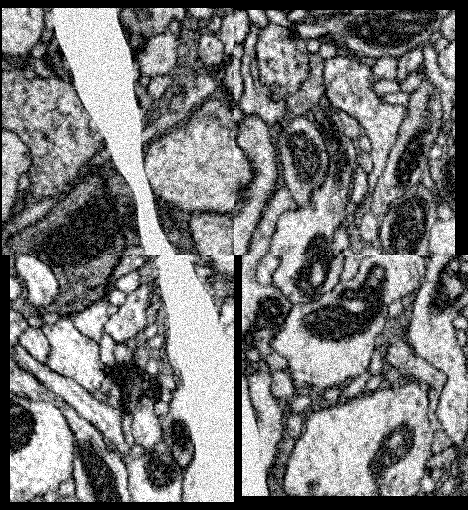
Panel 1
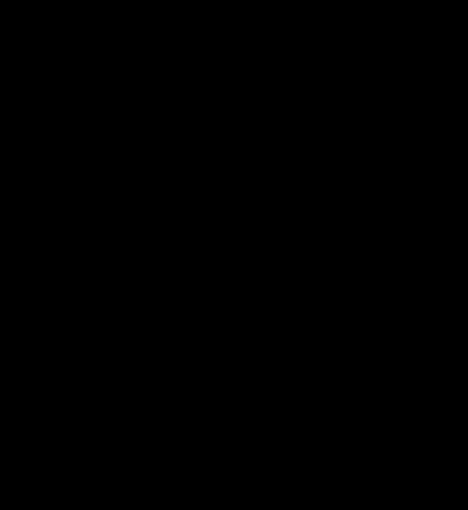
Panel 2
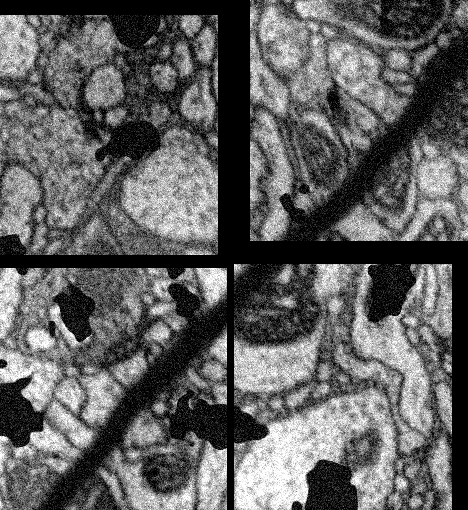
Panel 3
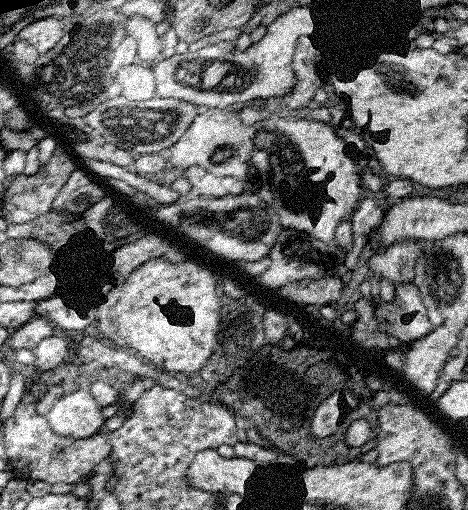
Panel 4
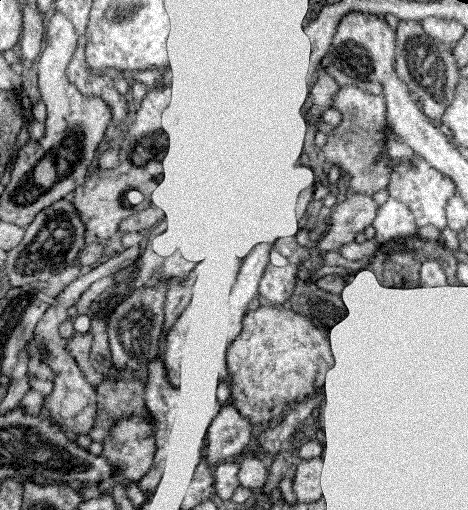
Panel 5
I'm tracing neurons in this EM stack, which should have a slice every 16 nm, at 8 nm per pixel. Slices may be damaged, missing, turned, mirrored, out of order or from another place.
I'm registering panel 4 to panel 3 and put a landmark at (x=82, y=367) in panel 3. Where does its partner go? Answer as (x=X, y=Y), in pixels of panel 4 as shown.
(x=376, y=390)

